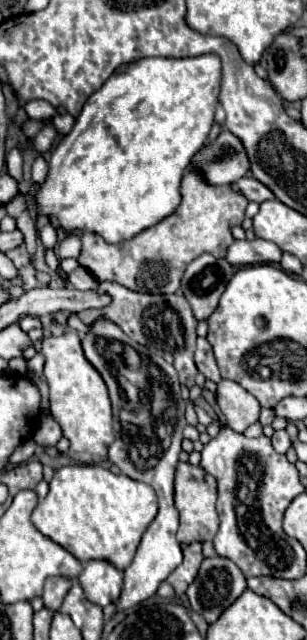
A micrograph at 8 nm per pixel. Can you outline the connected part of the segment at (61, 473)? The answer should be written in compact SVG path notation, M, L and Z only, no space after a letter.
M89 464L59 468L49 482L49 494L33 510L31 522L79 562L107 560L117 570L125 570L155 514L157 496L149 484Z

